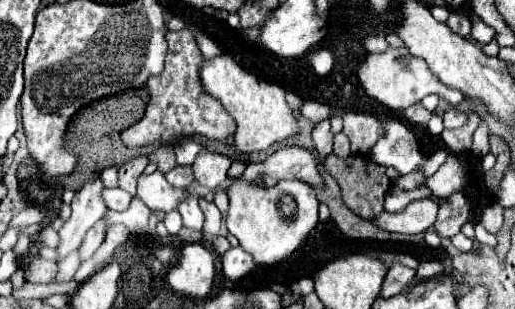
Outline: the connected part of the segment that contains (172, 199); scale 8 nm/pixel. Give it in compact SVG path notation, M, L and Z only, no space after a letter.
M154 171L152 175L140 175L138 177L138 195L144 199L144 203L152 209L152 211L172 211L178 207L180 199L186 195L188 191L184 189L176 189L172 187L164 173Z

